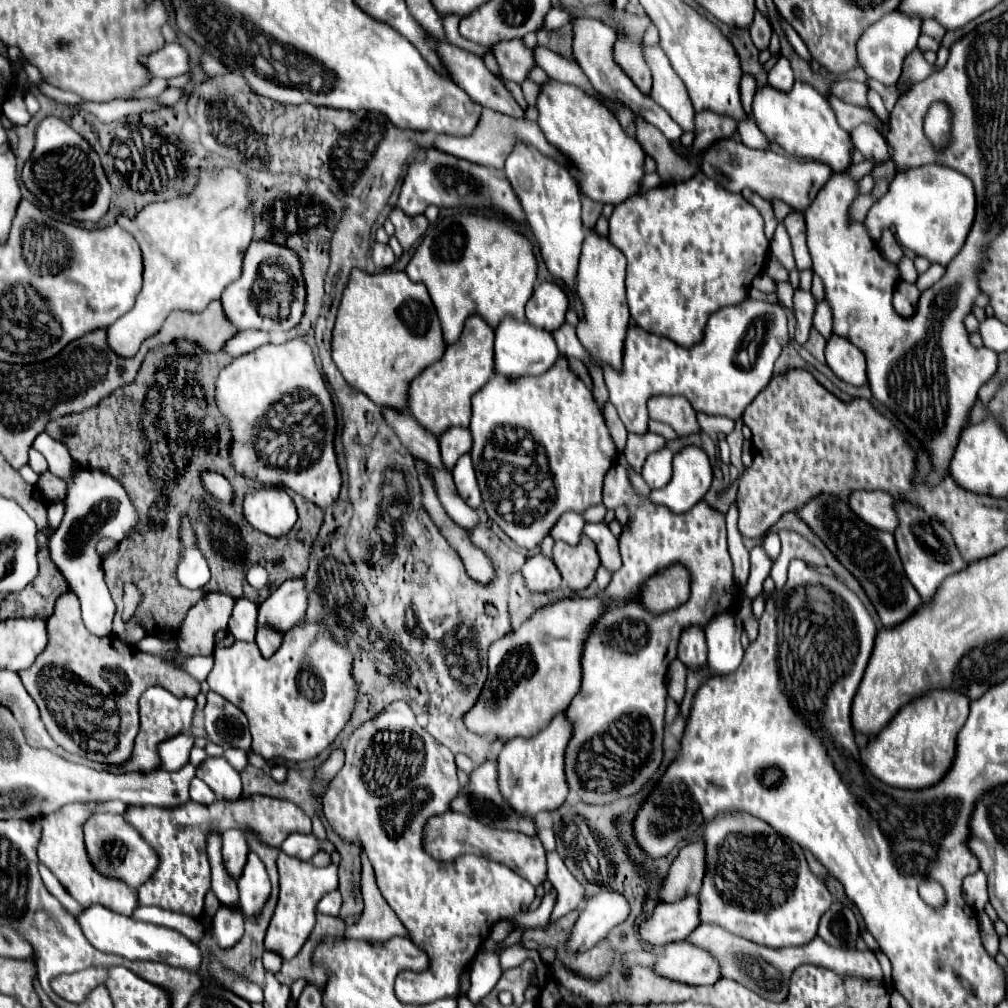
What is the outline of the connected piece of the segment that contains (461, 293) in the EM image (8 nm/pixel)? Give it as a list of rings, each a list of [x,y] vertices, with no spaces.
[[[477,214],[445,216],[429,232],[431,234],[425,234],[405,272],[413,282],[423,282],[427,286],[443,324],[447,344],[457,342],[465,318],[473,312],[483,316],[493,328],[505,314],[525,320],[525,304],[533,294],[537,278],[537,260],[527,236],[499,220]]]

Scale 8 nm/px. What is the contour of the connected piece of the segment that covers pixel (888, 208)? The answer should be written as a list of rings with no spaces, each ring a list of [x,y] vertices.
[[[929,164],[909,168],[895,176],[889,192],[869,210],[865,226],[869,236],[879,240],[883,228],[895,228],[895,236],[901,246],[913,250],[917,256],[925,256],[929,262],[947,266],[963,248],[967,234],[975,220],[975,190],[973,182],[951,168]]]

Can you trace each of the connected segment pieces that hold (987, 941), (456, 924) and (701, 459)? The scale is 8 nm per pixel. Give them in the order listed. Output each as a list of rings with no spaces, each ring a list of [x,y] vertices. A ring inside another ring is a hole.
[[[981,914],[979,922],[981,922],[981,938],[983,938],[983,946],[985,946],[985,950],[991,954],[991,958],[995,958],[997,952],[999,952],[999,936],[995,934],[993,924],[991,924],[991,920],[987,918],[987,914]]]
[[[383,712],[379,718],[365,722],[351,734],[345,742],[345,766],[337,772],[323,796],[323,814],[337,836],[351,844],[359,844],[369,856],[379,892],[407,928],[409,940],[424,950],[430,959],[430,966],[421,972],[401,970],[397,974],[397,998],[405,1004],[429,1004],[439,998],[461,996],[461,976],[473,962],[479,946],[487,940],[491,926],[519,914],[523,904],[527,908],[535,898],[535,888],[521,876],[513,874],[507,866],[479,856],[459,856],[453,862],[437,862],[425,852],[423,828],[427,820],[445,814],[459,792],[455,756],[423,728],[417,728],[415,718],[411,722],[405,720],[405,724],[401,724],[403,720],[395,722],[399,724],[385,728],[387,724]]]
[[[687,446],[673,458],[673,478],[671,482],[651,492],[651,500],[667,506],[673,512],[691,510],[709,490],[713,480],[711,464],[701,448]]]

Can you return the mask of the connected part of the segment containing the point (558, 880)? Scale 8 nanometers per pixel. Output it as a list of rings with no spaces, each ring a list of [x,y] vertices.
[[[557,852],[547,854],[547,870],[549,870],[549,882],[557,890],[557,902],[551,914],[551,922],[555,922],[567,912],[577,910],[585,902],[587,894],[585,894],[585,888],[567,870],[563,858]]]

